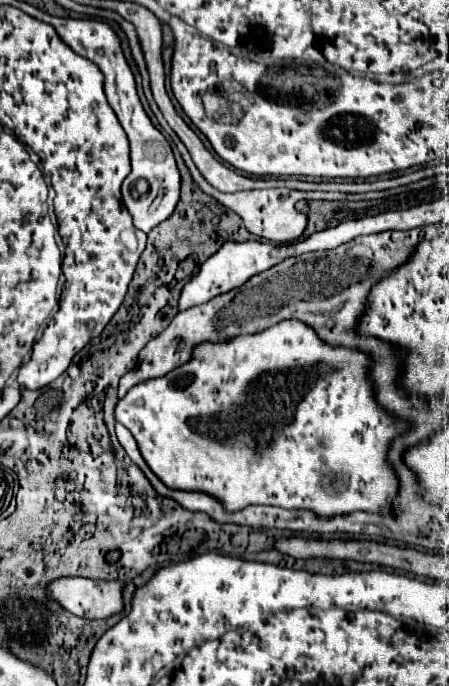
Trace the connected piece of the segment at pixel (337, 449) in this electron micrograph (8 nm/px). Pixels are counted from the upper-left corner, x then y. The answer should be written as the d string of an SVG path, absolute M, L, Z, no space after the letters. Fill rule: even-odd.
M299 320L279 322L277 326L267 328L265 332L257 332L253 336L237 336L227 344L203 344L197 346L193 358L175 368L171 374L163 378L153 378L149 382L141 382L129 390L115 408L115 420L121 422L131 434L137 438L141 454L147 458L149 468L169 486L177 490L199 490L219 498L227 510L241 510L249 504L271 504L281 508L311 508L317 514L333 516L333 514L349 514L355 510L381 512L389 506L389 500L397 494L397 480L385 462L385 454L393 436L397 436L405 424L397 418L389 416L381 410L373 398L373 384L369 378L371 360L349 348L333 348L327 346L317 334Z

